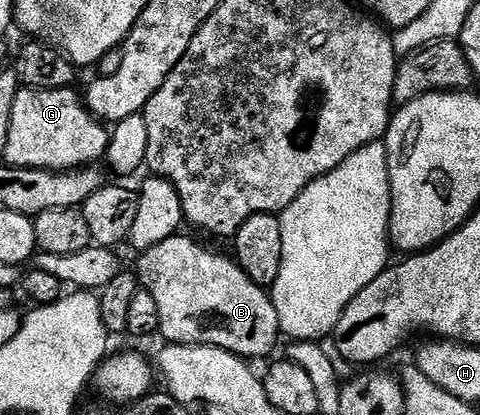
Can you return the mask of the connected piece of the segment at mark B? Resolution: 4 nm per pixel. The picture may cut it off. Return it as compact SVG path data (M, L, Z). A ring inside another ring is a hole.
M184 237L162 240L162 244L154 244L154 248L139 255L138 277L143 289L148 290L158 303L159 337L164 337L163 341L171 345L216 346L245 360L266 357L275 348L276 341L282 338L271 293L265 287L254 284L254 280L242 272L235 257L215 254L199 246L194 239Z

